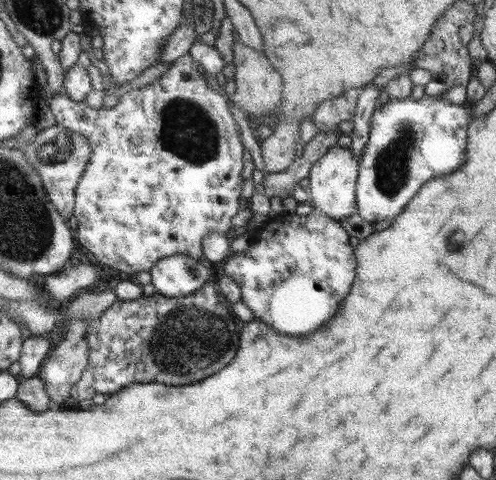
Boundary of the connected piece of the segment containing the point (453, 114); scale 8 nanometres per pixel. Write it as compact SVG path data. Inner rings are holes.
M424 95L421 100L381 100L372 115L369 139L359 160L359 180L355 190L357 213L370 223L396 218L415 198L422 184L436 176L454 172L466 160L467 128L472 118L473 106L470 102L450 104L442 96Z

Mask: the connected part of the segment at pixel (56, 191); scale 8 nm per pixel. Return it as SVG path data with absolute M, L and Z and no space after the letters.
M48 127L40 134L40 138L25 150L28 160L32 162L32 166L40 171L44 177L47 191L55 205L66 218L72 218L75 215L77 205L77 188L80 181L85 177L86 170L92 155L95 153L93 144L87 136L68 131L66 128L56 137L56 128Z

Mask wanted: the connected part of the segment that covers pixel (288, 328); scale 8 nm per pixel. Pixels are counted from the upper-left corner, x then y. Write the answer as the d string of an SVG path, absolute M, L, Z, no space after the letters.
M316 206L306 216L282 212L255 228L248 248L243 252L232 253L218 266L218 274L226 274L240 286L241 300L252 310L254 320L262 320L284 336L313 334L337 314L342 300L347 299L354 286L357 256L354 256L354 248L350 246L348 238L350 235L339 221L326 216Z

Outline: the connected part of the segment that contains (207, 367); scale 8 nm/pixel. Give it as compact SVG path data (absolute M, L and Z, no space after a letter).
M212 281L206 283L200 290L185 297L172 298L154 293L149 297L142 296L137 300L120 300L107 310L100 320L90 325L89 341L91 344L90 366L82 380L74 387L73 398L88 400L96 394L116 394L136 383L167 384L170 387L186 386L200 383L206 376L216 375L235 358L239 350L239 332L237 322L234 322L222 304L212 286Z

